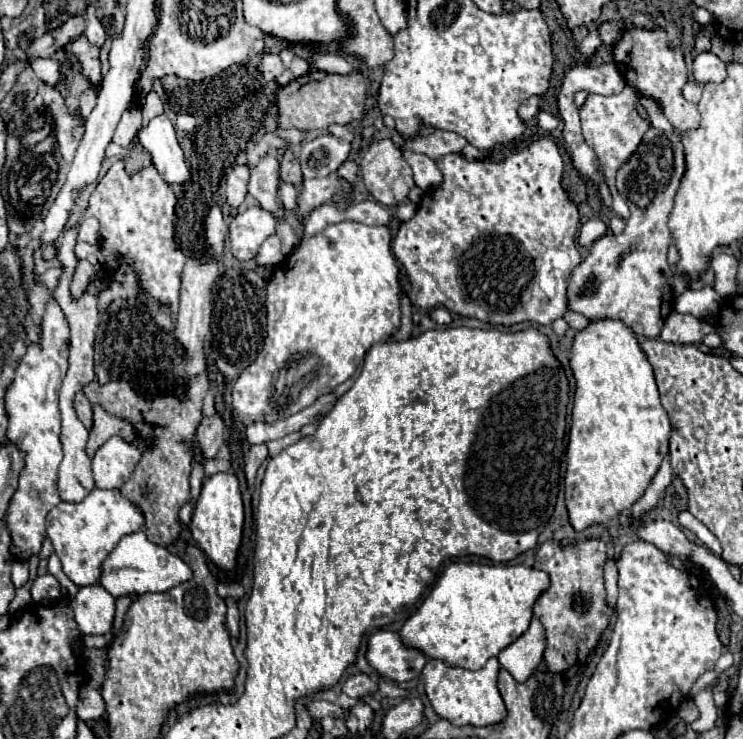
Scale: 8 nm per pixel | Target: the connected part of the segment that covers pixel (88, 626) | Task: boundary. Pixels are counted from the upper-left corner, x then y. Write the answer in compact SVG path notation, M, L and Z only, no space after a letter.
M99 583L79 587L71 601L75 611L75 623L83 635L107 635L113 627L115 597L107 593Z

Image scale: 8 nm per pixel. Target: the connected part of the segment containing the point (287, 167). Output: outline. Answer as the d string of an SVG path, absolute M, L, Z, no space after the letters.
M289 149L285 151L285 155L280 162L280 178L287 183L293 183L295 187L299 187L303 183L303 173L301 173L301 167L299 167L299 159Z

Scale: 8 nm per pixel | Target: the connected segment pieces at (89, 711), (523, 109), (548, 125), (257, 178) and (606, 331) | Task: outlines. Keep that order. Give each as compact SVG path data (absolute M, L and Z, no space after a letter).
M93 687L81 689L79 705L77 705L77 717L83 721L105 717L105 701L97 689L93 689Z
M533 95L531 99L527 99L527 101L519 107L519 117L527 123L527 121L531 121L531 119L537 115L537 111L539 111L539 97Z
M539 111L537 121L539 121L539 127L541 127L541 129L545 129L545 131L553 131L553 129L559 125L557 117L553 117L551 113L545 113L545 111Z
M265 155L249 175L249 193L261 203L263 209L275 215L279 209L277 187L279 187L279 161L271 155Z
M591 321L589 327L579 331L571 349L571 369L577 387L567 445L565 503L573 529L583 531L595 523L609 523L617 519L645 493L669 451L671 423L665 409L661 407L653 367L641 351L635 333L621 321Z

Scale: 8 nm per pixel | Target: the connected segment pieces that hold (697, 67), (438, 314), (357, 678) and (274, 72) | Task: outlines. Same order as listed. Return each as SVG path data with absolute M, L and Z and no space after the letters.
M699 53L693 61L693 77L697 83L721 83L725 79L725 63L713 53Z
M435 307L429 311L429 317L439 323L439 325L449 325L451 323L451 313L445 307Z
M355 673L343 683L343 693L347 693L349 697L355 697L355 699L361 699L367 693L373 693L375 689L377 689L377 683L365 673Z
M267 53L263 59L261 59L261 65L259 65L259 71L263 73L265 81L275 81L283 71L285 71L285 65L281 63L279 55L273 55L273 53Z

